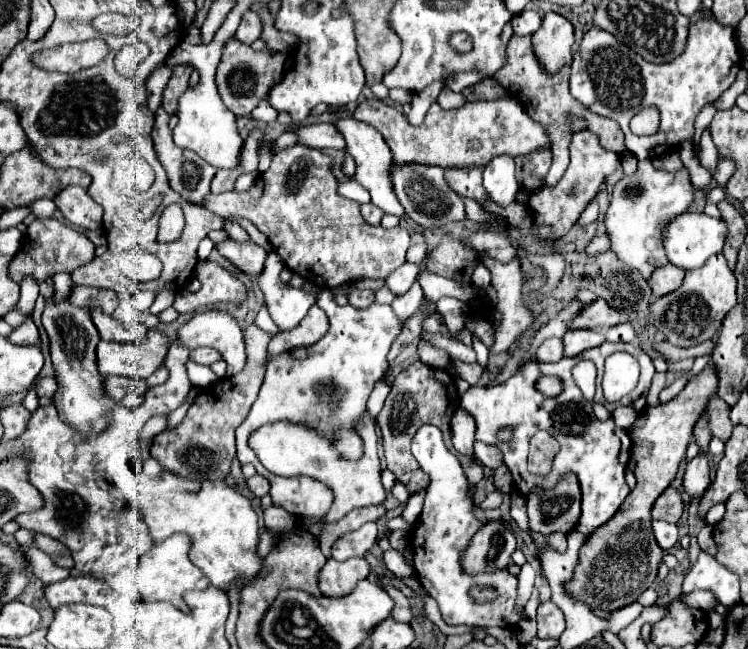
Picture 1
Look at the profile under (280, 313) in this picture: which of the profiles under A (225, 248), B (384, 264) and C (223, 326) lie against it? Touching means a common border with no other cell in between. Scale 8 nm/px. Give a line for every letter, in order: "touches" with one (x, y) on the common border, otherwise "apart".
A: touches (262, 266)
B: touches (279, 256)
C: apart

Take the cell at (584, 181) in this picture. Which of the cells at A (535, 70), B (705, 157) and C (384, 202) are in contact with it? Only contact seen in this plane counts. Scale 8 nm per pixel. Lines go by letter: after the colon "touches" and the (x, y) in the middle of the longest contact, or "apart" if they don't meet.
A: touches (600, 143)
B: apart
C: apart

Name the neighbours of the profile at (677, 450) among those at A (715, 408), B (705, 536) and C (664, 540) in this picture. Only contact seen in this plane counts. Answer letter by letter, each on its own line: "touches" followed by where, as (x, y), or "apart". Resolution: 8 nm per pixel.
A: touches (708, 403)
B: apart
C: touches (655, 537)

